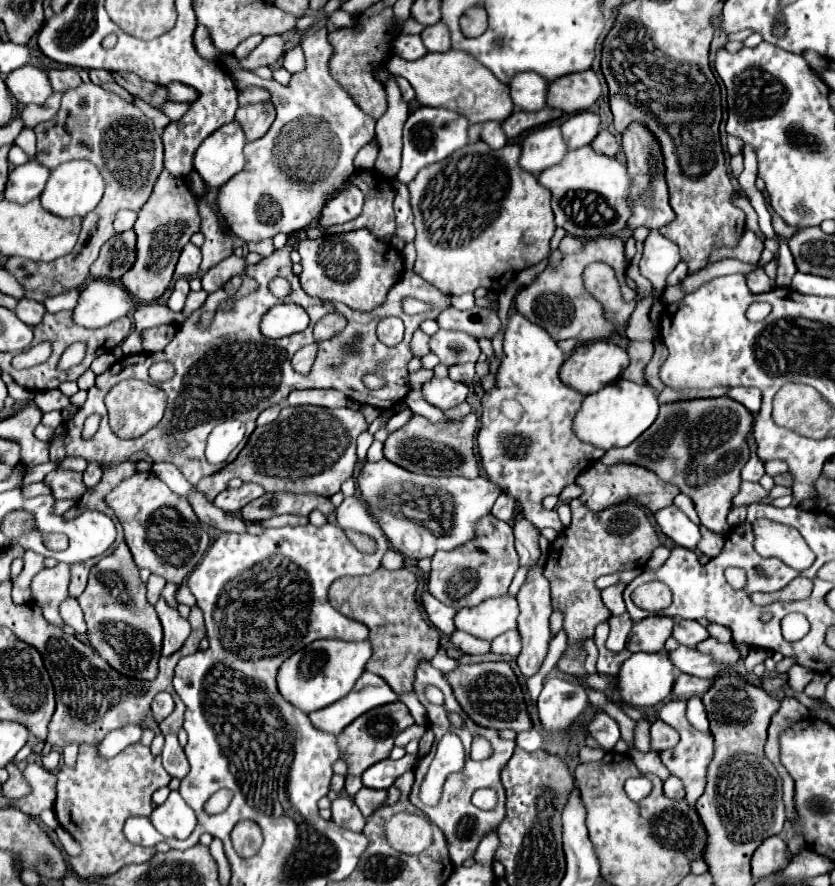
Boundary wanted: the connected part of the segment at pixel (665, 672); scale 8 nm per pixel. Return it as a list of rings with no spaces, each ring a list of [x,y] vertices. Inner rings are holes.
[[[660,651],[660,653],[634,653],[630,659],[626,659],[620,665],[618,693],[620,693],[622,703],[632,705],[636,709],[654,707],[654,705],[662,703],[672,693],[674,679],[676,679],[676,667],[668,659],[666,651]]]

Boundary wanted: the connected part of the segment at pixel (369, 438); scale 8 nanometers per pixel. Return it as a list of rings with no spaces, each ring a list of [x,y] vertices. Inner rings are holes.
[[[368,429],[364,433],[360,433],[360,437],[358,437],[358,461],[360,463],[366,461],[366,451],[372,445],[372,441],[374,441],[374,435]]]

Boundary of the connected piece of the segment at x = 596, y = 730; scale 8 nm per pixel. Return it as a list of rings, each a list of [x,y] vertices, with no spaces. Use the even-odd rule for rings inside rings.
[[[606,713],[594,715],[594,719],[586,725],[586,733],[588,733],[588,735],[594,735],[594,739],[600,743],[600,747],[602,747],[604,751],[614,749],[614,745],[616,745],[618,739],[620,739],[618,723],[616,723],[610,715],[606,715]]]

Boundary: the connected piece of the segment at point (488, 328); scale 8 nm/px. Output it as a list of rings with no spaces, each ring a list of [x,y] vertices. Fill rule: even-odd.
[[[450,305],[436,317],[436,321],[442,329],[456,329],[456,331],[464,331],[476,337],[490,337],[490,339],[500,329],[498,313],[480,309],[480,307],[474,307],[470,311],[460,311]]]

